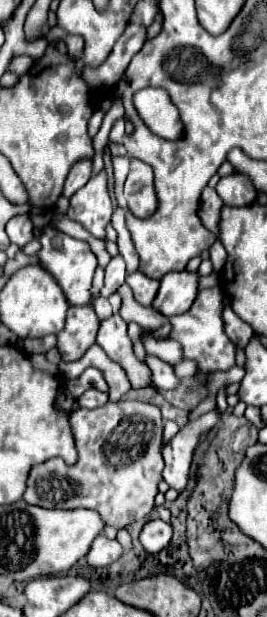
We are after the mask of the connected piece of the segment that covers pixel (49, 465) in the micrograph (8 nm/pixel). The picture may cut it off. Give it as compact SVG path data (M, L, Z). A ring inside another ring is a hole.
M108 401L98 409L78 409L70 413L70 427L76 439L78 461L66 465L54 457L34 465L28 475L24 501L48 509L94 509L106 525L122 529L154 507L158 483L162 481L162 417L160 409L142 401ZM112 433L112 457L110 457ZM134 437L134 443L130 443Z

